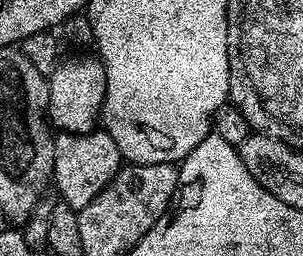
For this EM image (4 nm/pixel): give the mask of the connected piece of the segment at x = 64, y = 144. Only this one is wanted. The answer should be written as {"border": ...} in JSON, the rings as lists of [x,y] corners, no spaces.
{"border":[[[106,131],[90,133],[54,134],[55,138],[55,171],[53,174],[53,189],[58,200],[64,201],[76,211],[84,209],[93,201],[106,185],[115,177],[115,172],[121,167],[121,154],[117,143]]]}

